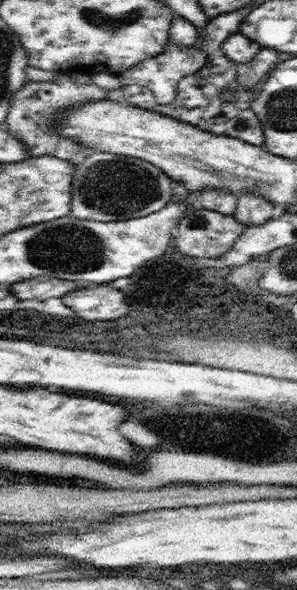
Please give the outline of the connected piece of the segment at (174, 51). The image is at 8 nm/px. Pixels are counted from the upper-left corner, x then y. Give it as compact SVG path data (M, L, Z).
M168 42L164 50L154 58L139 62L130 69L126 69L124 74L117 76L123 86L137 84L148 87L160 103L169 103L174 100L178 82L189 75L194 75L196 71L203 69L207 62L207 54L199 47L199 44L190 46L178 46Z

